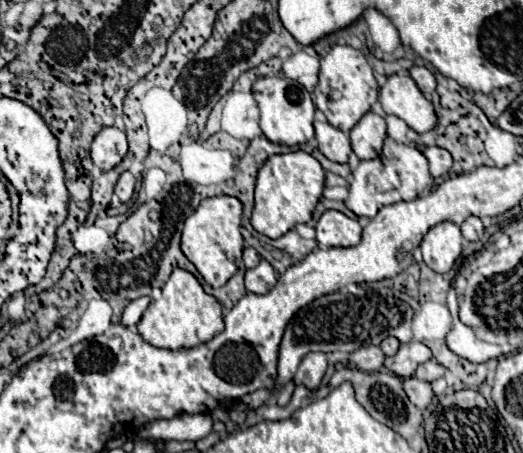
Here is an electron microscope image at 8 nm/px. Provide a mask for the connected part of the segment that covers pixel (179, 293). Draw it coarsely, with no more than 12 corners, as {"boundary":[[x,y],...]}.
{"boundary":[[176,268],[138,332],[186,350],[224,330],[222,304]]}

